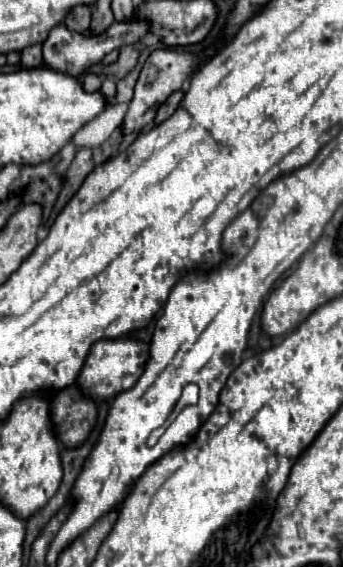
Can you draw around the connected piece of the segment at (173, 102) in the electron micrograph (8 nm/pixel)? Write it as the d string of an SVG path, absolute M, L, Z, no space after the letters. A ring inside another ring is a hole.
M175 91L175 93L171 93L171 97L159 107L159 111L157 111L157 117L155 117L155 123L161 123L161 121L165 121L167 117L171 117L173 113L175 113L175 109L179 107L179 103L181 103L181 99L183 99L183 91Z

